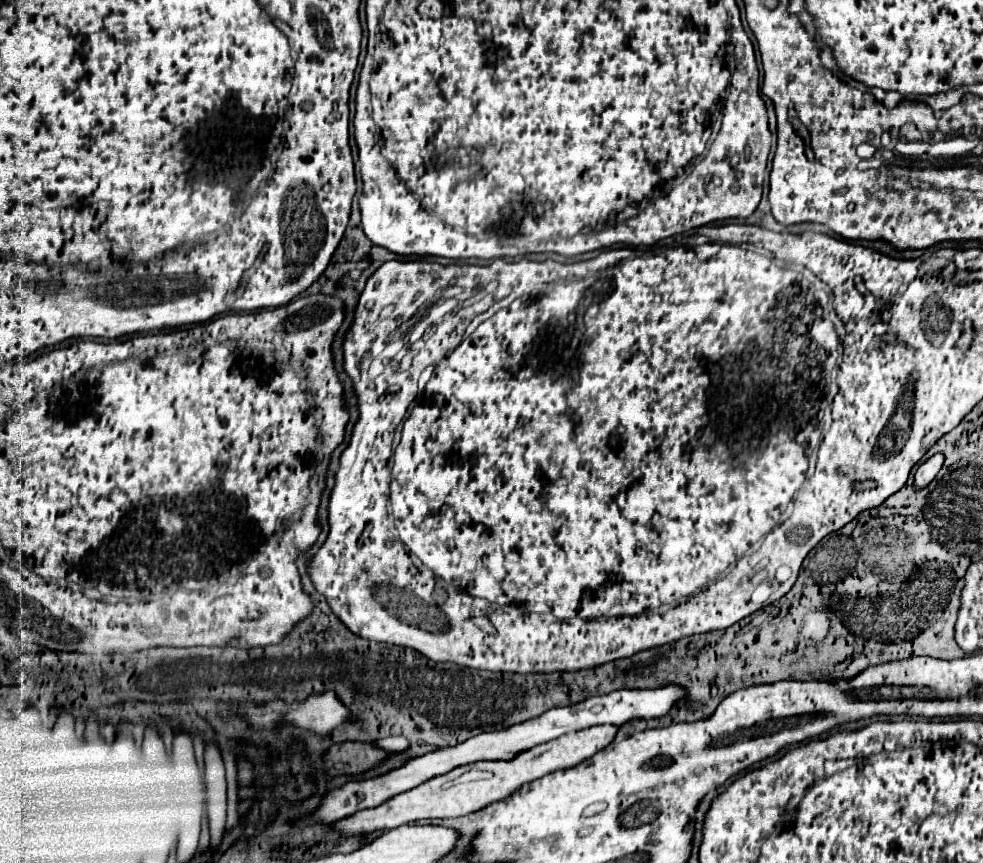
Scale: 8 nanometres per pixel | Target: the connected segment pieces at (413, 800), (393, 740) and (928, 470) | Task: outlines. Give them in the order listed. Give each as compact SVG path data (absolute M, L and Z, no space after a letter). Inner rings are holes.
M597 725L597 727L589 727L583 731L575 731L575 733L567 733L563 737L557 737L555 741L547 741L541 745L535 745L533 749L527 749L523 753L519 753L517 757L513 757L511 761L477 761L471 765L463 765L457 767L445 775L433 777L431 781L425 781L423 785L417 785L405 793L399 793L391 799L387 799L383 805L379 807L371 807L371 809L363 809L359 813L353 813L351 817L345 817L343 821L335 821L331 825L331 829L335 829L337 833L345 835L345 837L353 837L353 835L367 835L373 831L389 831L395 829L397 825L407 825L419 819L433 819L433 817L461 817L467 813L473 813L477 809L483 809L495 801L501 801L505 797L509 797L515 789L519 789L521 785L535 781L539 777L545 777L547 773L559 771L559 769L567 769L567 767L575 767L581 761L593 757L595 753L599 753L601 749L605 749L617 735L619 727L617 725ZM469 769L487 769L493 771L495 775L489 781L473 781L473 783L459 783L459 785L449 785L455 777L459 777L461 773L469 771Z
M388 737L375 741L375 745L379 749L385 749L385 751L406 751L410 747L410 743L404 737Z
M935 453L935 455L929 457L925 463L921 463L919 469L915 471L915 485L917 485L917 487L929 485L929 483L935 479L935 475L939 473L941 465L943 465L943 455L941 455L941 453Z

